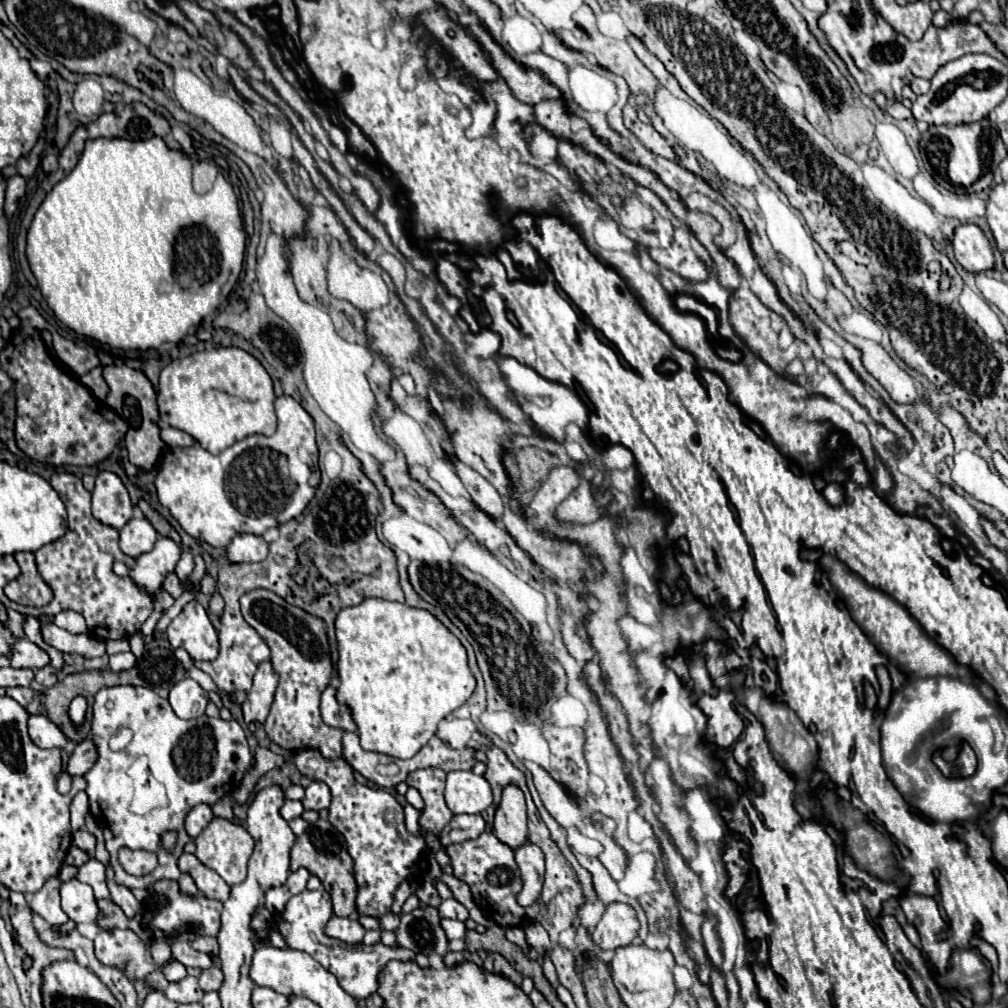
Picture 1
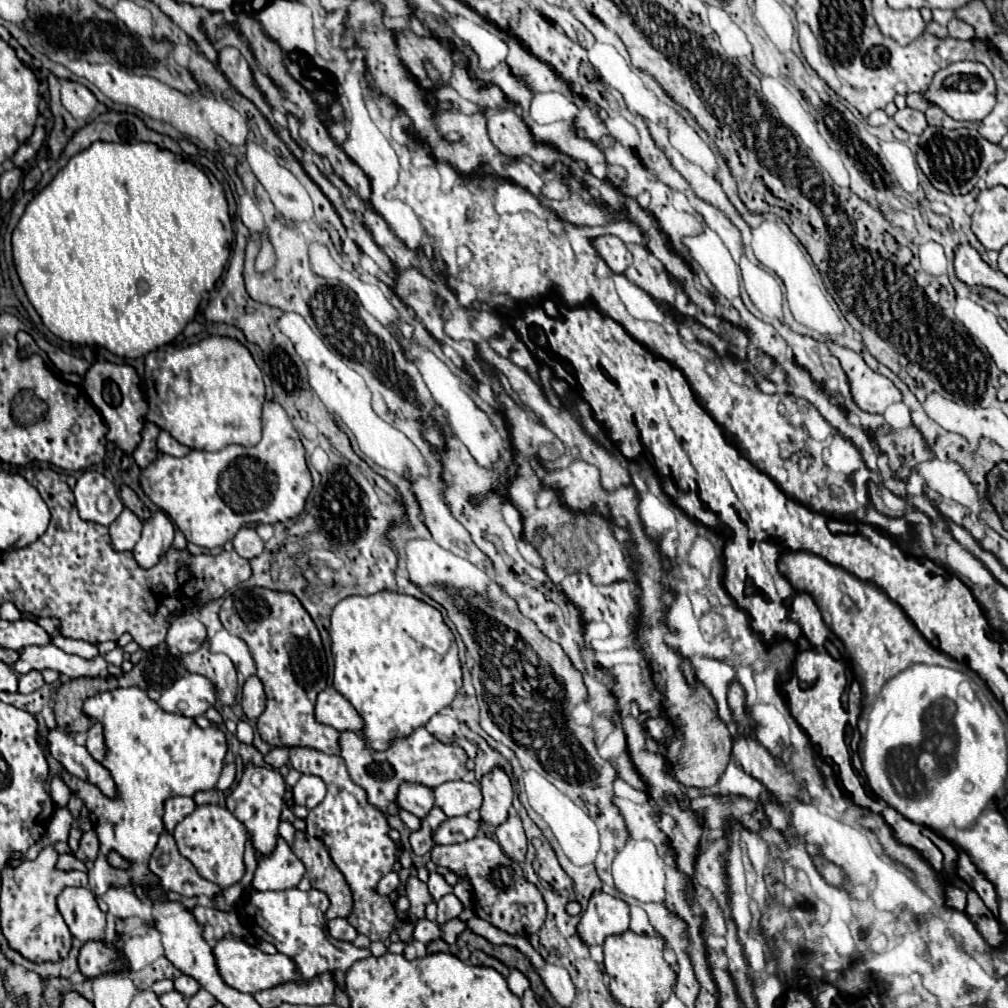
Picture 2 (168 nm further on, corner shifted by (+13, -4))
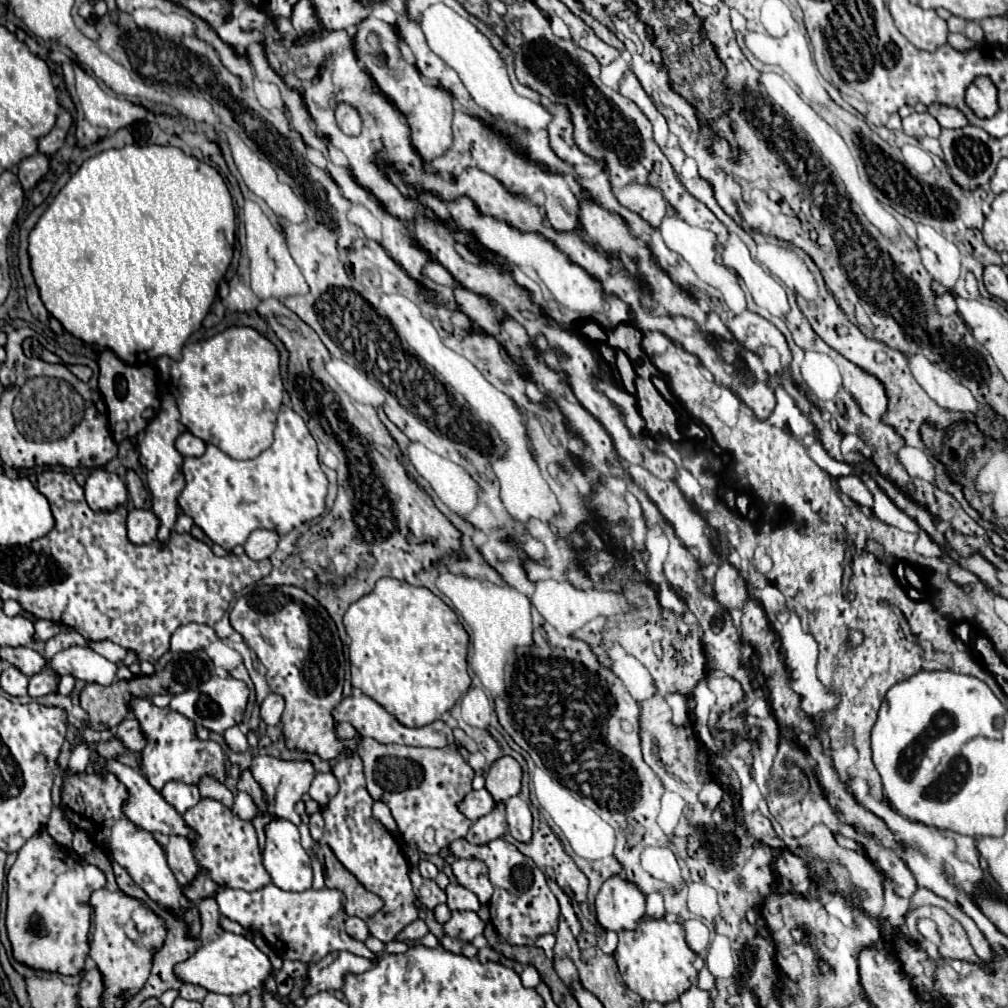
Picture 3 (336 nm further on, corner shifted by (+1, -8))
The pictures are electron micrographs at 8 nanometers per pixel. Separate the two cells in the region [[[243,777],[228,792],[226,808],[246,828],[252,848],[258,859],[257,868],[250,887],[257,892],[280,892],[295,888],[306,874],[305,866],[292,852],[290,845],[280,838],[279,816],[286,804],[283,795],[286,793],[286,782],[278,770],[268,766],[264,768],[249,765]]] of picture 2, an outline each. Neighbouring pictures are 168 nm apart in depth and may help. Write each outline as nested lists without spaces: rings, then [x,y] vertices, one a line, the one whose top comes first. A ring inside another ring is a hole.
[[[249,765],[243,772],[243,777],[228,792],[226,808],[246,828],[256,858],[267,856],[275,850],[279,839],[279,816],[286,804],[283,795],[286,793],[286,782],[278,770],[268,766],[264,768]]]
[[[283,838],[271,854],[258,858],[257,868],[250,887],[257,892],[280,892],[295,888],[301,883],[306,870]]]

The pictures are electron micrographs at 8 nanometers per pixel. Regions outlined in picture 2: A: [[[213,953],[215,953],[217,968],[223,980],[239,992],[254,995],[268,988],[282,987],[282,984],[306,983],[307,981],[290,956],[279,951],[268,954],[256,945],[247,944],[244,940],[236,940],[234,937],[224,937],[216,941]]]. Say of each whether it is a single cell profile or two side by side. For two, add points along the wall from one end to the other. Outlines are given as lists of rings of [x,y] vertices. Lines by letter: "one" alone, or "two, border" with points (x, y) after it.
A: one

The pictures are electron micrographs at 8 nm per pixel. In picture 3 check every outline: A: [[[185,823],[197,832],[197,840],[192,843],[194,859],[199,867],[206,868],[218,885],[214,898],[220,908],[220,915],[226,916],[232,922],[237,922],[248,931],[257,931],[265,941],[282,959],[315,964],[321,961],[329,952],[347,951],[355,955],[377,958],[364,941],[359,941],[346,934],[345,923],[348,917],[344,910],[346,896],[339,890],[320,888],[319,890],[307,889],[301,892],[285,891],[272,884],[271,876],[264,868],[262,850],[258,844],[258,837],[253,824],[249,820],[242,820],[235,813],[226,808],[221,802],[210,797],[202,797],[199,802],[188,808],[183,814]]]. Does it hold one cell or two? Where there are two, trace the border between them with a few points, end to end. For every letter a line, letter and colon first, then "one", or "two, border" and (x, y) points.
A: two, border (271, 883), (252, 891), (226, 886), (218, 887)

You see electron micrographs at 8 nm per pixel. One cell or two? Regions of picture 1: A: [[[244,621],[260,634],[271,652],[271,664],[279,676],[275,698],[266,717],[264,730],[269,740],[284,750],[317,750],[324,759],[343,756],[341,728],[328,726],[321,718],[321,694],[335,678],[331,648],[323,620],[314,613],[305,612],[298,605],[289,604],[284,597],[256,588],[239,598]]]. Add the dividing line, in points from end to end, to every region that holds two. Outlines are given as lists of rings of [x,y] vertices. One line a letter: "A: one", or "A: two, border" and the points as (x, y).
A: one

